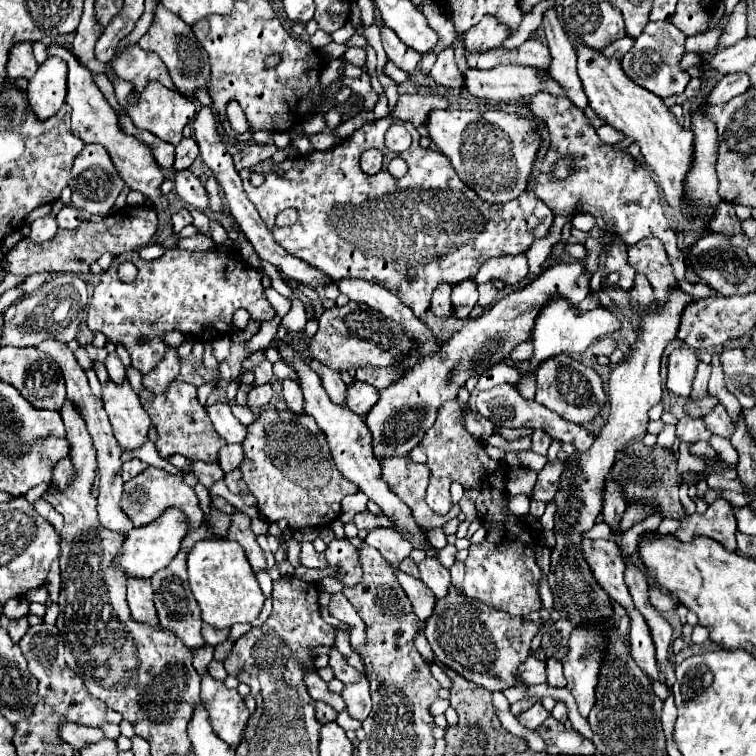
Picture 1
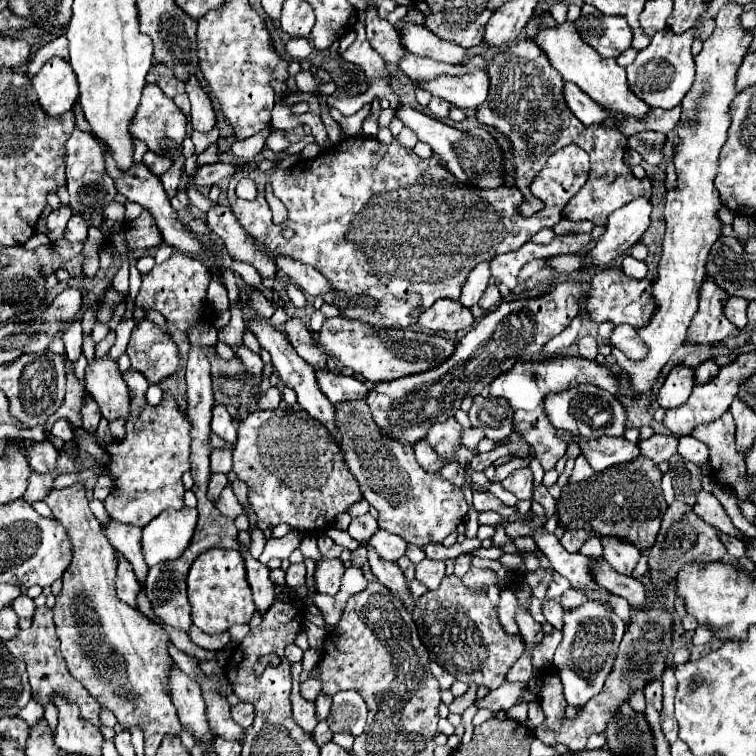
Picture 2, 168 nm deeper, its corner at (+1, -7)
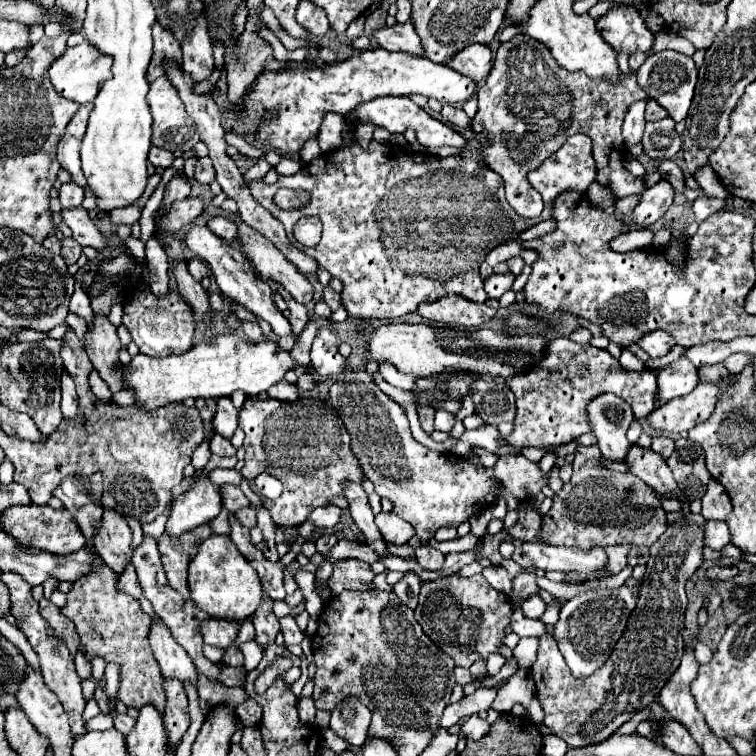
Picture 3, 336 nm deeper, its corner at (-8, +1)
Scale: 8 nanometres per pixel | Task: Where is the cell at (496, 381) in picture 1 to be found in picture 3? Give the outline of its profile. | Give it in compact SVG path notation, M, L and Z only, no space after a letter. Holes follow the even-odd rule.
M554 339L546 349L546 357L532 367L528 373L514 375L508 381L508 387L516 395L516 419L514 431L510 435L500 435L498 427L478 427L464 431L462 437L454 443L452 453L466 457L472 447L484 447L490 453L498 453L498 445L506 443L512 447L512 453L518 455L524 447L548 447L548 445L566 445L578 439L582 433L590 431L586 407L588 401L602 393L620 395L630 403L634 419L644 419L654 411L656 399L656 373L654 371L626 371L618 359L608 351L596 349L592 345L580 345L570 339Z

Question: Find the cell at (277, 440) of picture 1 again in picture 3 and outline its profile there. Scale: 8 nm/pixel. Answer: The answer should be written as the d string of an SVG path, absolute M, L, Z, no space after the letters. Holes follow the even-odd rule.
M250 397L240 409L238 425L246 435L246 459L240 473L250 483L250 489L258 493L254 479L260 473L268 473L284 485L278 499L270 501L262 497L264 507L270 511L278 527L302 525L316 507L324 507L330 497L342 495L342 485L346 481L360 483L364 479L364 473L350 449L350 433L336 409L324 401L312 399L312 405L302 405Z

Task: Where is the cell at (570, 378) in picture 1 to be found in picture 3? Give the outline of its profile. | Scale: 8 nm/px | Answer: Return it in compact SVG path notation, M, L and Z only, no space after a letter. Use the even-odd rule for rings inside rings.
M612 393L600 395L588 405L588 421L598 437L602 457L608 461L624 461L632 445L626 437L634 421L630 405Z

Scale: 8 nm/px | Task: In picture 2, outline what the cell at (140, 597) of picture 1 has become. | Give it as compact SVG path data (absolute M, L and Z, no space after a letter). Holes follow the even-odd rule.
M117 555L119 567L117 567L117 597L125 601L131 607L137 607L137 597L143 591L143 585L135 577L129 561L123 555Z

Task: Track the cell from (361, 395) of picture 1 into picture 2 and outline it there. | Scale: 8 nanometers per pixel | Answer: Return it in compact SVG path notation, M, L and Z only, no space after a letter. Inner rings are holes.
M317 371L317 381L321 391L327 395L329 401L333 403L343 403L343 401L361 401L367 397L367 387L355 377L341 377L333 375L331 371Z

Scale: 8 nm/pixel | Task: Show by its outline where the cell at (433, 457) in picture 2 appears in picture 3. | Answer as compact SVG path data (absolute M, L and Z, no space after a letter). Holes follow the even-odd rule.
M426 405L424 409L418 409L418 417L420 417L420 425L422 425L424 433L430 435L434 431L434 409Z

